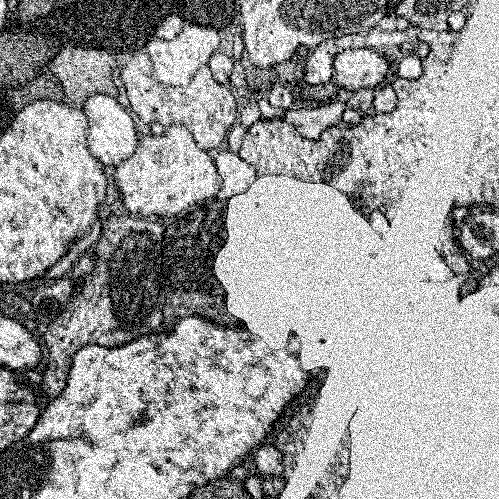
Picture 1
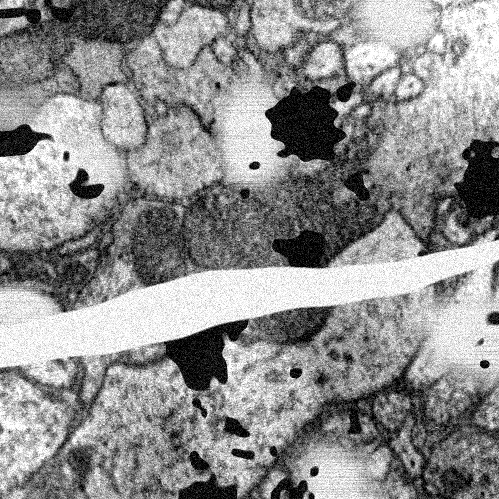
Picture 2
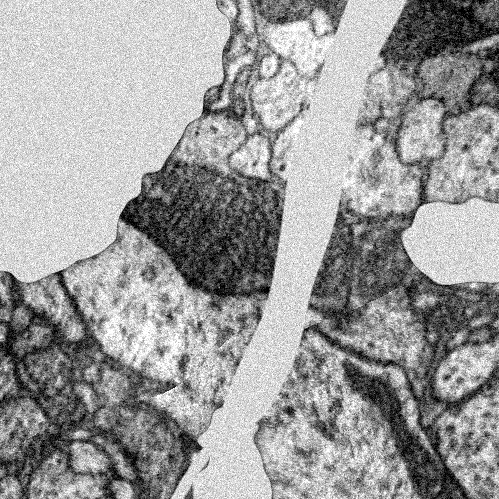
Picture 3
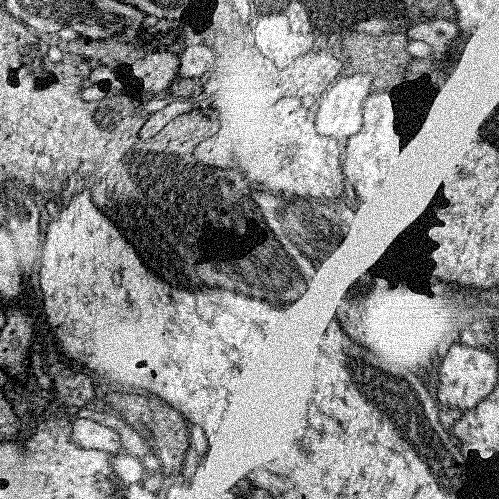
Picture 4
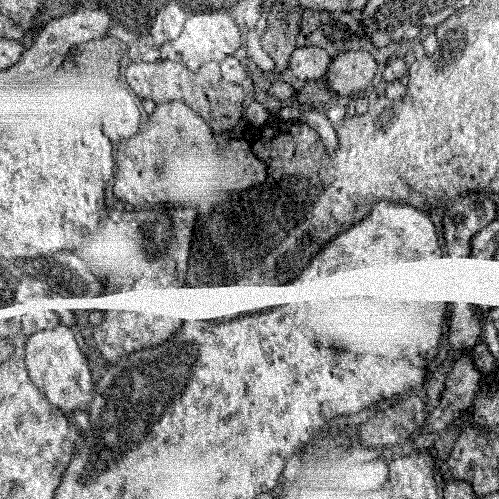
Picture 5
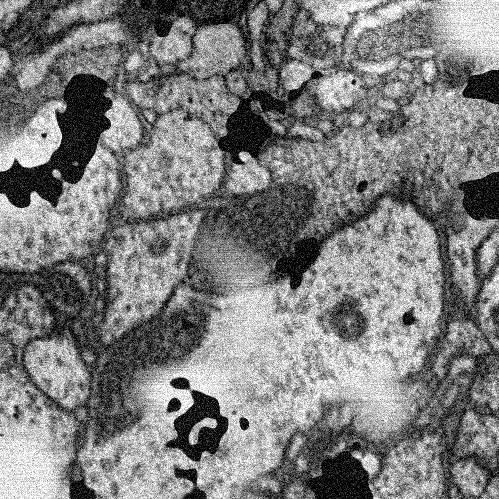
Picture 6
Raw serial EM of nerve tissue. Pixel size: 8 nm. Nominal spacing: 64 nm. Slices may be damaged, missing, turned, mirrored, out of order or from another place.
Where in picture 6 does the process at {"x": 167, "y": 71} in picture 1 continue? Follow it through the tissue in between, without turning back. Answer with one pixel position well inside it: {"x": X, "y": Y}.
{"x": 219, "y": 47}

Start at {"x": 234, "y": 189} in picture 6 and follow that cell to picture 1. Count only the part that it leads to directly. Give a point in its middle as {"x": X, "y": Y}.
{"x": 239, "y": 179}

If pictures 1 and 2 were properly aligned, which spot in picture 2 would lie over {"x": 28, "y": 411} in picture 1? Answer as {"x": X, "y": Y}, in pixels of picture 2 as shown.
{"x": 57, "y": 426}

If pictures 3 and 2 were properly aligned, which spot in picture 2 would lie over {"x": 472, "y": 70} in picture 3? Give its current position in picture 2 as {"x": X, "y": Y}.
{"x": 71, "y": 61}

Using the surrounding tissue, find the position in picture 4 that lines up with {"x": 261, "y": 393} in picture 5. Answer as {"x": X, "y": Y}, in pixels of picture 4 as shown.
{"x": 213, "y": 365}

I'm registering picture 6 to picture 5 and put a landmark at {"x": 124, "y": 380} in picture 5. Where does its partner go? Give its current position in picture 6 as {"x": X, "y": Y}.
{"x": 117, "y": 365}

